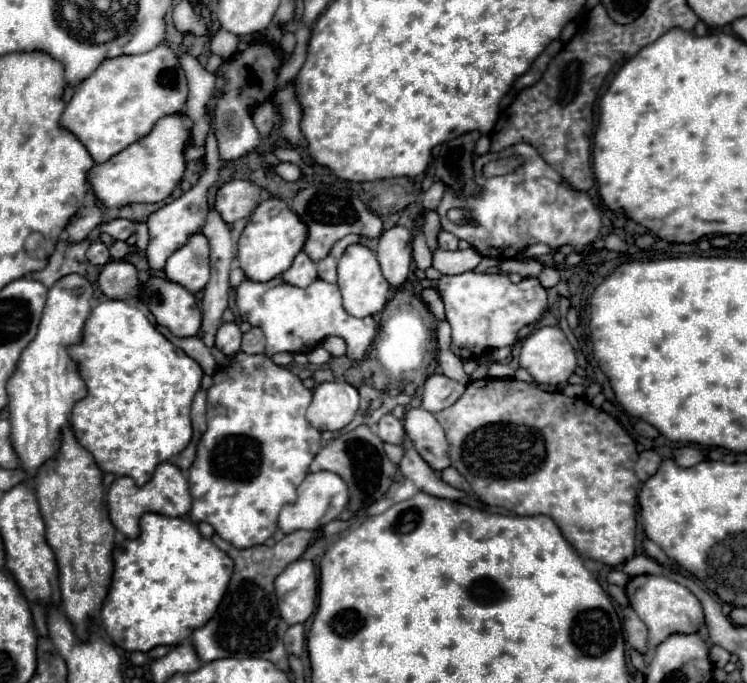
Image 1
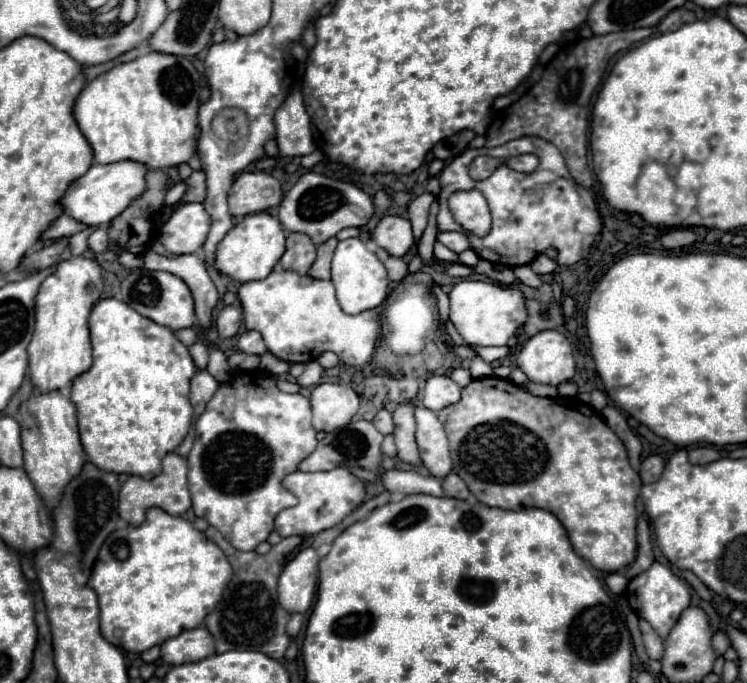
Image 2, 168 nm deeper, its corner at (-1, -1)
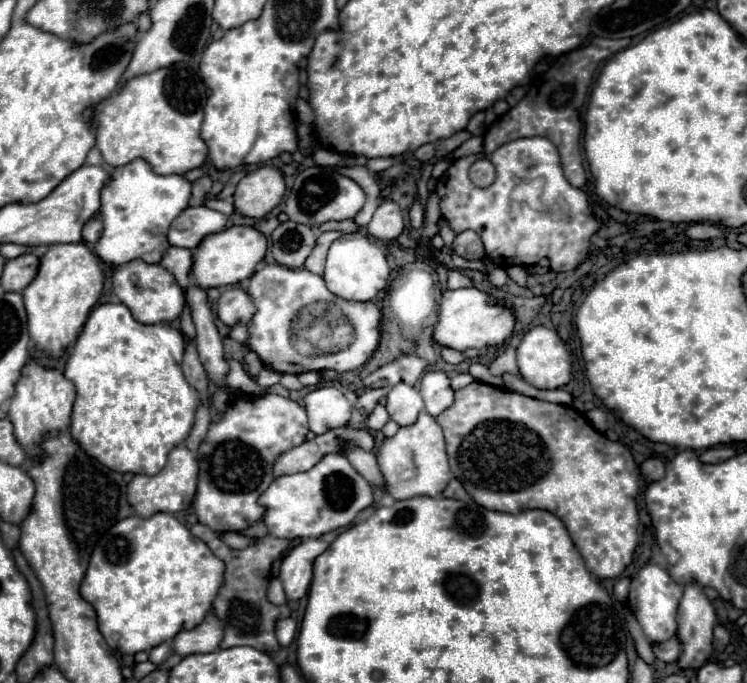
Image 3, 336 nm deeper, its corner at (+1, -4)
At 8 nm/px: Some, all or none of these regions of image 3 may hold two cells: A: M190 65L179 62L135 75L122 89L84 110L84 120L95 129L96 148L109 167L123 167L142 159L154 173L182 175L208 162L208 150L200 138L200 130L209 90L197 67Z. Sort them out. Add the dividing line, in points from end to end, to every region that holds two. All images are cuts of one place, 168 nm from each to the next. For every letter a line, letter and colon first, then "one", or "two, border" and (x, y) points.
A: one

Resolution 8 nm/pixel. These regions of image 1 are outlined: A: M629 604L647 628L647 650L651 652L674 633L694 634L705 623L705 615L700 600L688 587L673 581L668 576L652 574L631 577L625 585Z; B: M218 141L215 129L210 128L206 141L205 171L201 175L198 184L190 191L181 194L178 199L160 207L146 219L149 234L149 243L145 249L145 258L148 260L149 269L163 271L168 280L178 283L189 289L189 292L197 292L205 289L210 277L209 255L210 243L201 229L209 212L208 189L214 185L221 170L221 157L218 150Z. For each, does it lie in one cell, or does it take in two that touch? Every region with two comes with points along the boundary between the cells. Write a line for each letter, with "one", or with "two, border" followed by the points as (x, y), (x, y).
A: one
B: two, border (200, 230), (196, 230), (165, 261), (163, 270)

